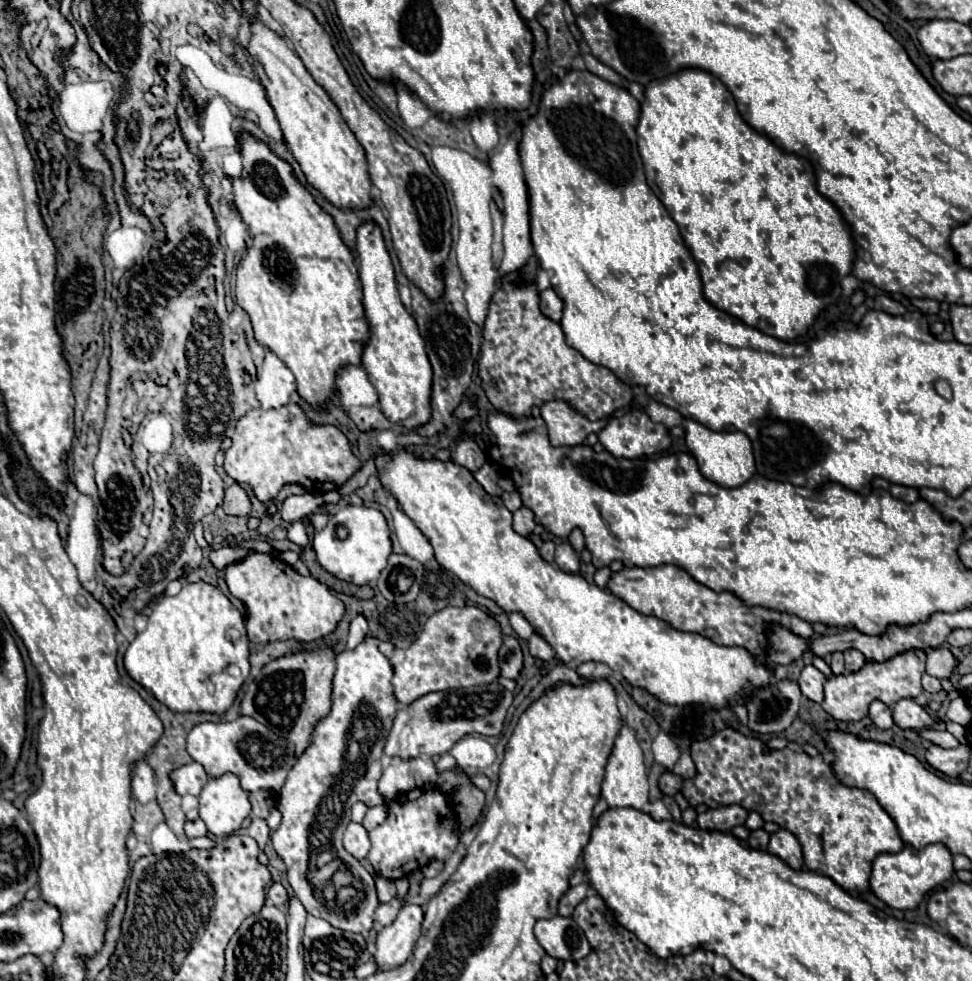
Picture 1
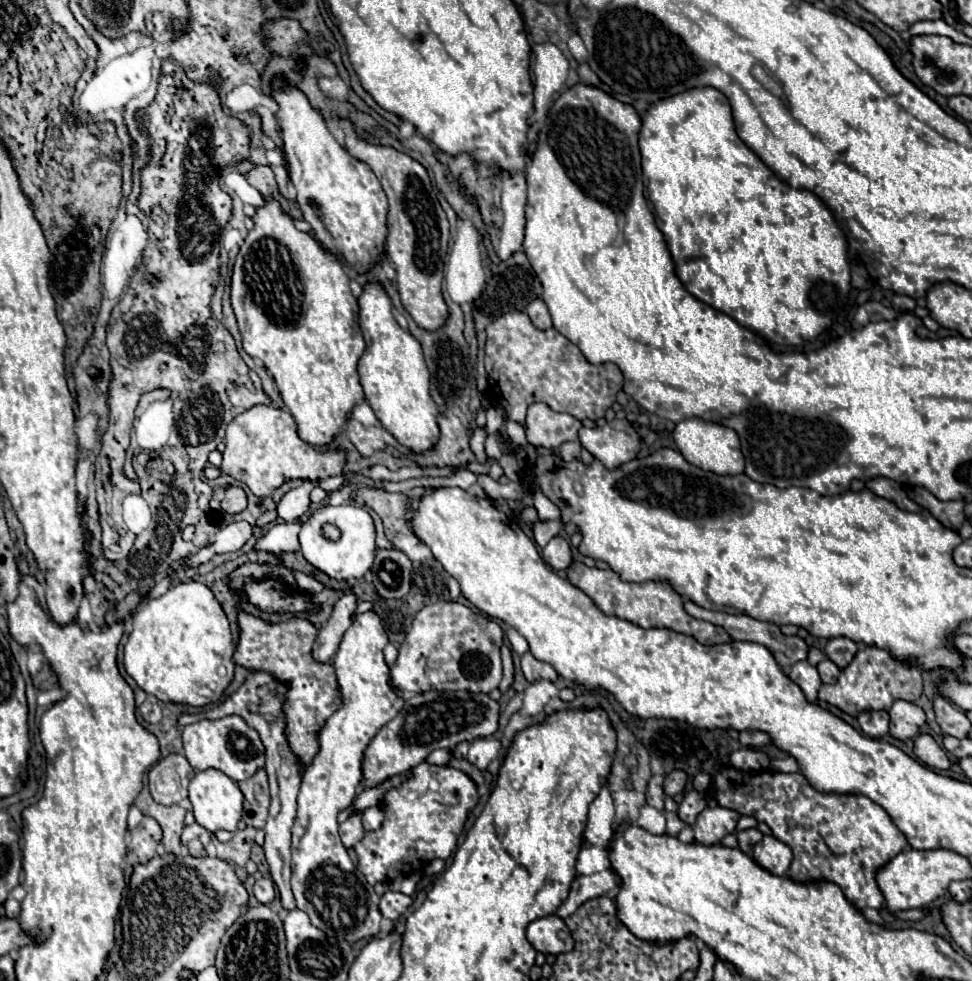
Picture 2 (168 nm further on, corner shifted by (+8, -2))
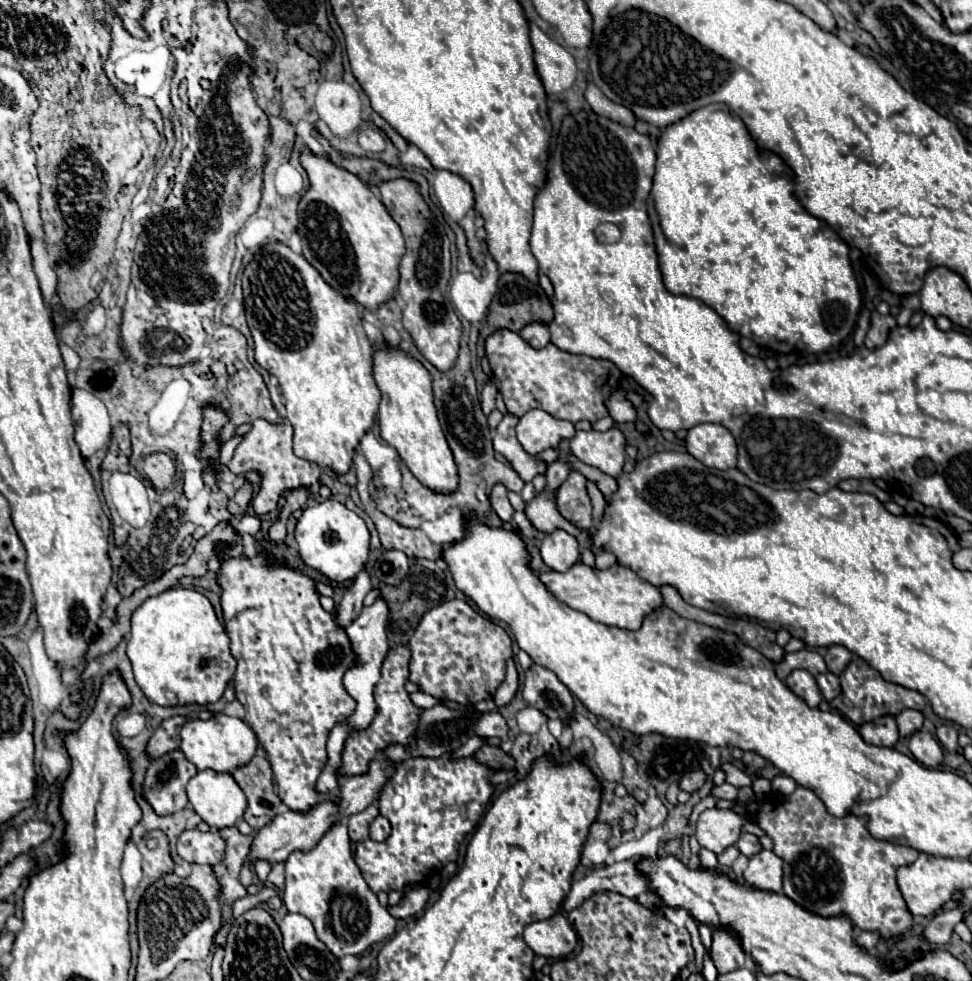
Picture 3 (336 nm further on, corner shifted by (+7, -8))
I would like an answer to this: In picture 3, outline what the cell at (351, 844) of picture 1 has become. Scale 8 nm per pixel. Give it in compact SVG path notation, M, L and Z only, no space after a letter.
M373 803L373 805L369 805L369 809L347 817L347 829L349 829L351 841L363 841L363 839L367 839L369 837L369 825L371 825L371 821L377 815L379 815L379 809Z

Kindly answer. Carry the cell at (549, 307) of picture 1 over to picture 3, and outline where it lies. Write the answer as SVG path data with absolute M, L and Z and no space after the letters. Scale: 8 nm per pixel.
M531 323L525 329L519 331L519 335L533 347L533 349L543 349L549 343L549 329L543 323Z

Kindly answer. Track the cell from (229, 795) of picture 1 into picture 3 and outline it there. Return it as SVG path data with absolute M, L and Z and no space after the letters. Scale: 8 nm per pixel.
M199 771L187 785L189 803L213 829L231 827L247 809L245 793L231 773Z

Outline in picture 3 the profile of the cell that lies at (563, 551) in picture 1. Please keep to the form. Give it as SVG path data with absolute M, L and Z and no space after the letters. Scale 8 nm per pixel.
M563 529L547 533L541 543L541 557L545 565L553 571L567 571L579 559L577 539Z

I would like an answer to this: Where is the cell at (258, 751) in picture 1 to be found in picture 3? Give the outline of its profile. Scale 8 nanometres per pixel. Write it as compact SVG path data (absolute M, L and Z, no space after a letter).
M215 713L209 719L187 719L181 727L181 751L199 769L213 769L223 773L233 773L237 767L251 761L257 751L257 737L253 729L239 717L229 717L225 713Z

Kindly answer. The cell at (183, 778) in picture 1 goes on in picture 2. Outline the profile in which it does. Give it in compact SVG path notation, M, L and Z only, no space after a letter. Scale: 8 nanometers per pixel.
M168 755L158 761L148 773L148 785L154 801L162 805L176 805L188 797L188 783L194 775L184 755Z

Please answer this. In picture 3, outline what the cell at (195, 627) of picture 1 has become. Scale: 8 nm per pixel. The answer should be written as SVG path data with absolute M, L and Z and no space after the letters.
M167 589L145 599L131 615L127 655L145 697L161 707L215 703L235 673L231 641L213 605L199 591Z

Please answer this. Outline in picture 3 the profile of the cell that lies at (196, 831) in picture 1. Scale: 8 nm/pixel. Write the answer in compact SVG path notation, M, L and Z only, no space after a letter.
M189 829L177 839L177 853L189 863L213 867L225 857L225 841L215 831L203 833L199 829Z

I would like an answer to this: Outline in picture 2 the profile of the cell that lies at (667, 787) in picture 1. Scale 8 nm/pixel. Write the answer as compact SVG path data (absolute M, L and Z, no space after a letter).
M672 771L664 777L664 793L666 795L676 795L686 787L686 773L684 771Z

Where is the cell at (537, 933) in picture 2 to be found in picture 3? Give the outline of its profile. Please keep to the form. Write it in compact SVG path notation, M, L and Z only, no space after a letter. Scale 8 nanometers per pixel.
M555 913L549 919L535 921L525 927L525 943L543 957L563 957L569 955L575 945L577 937L569 925L569 921L561 915Z

